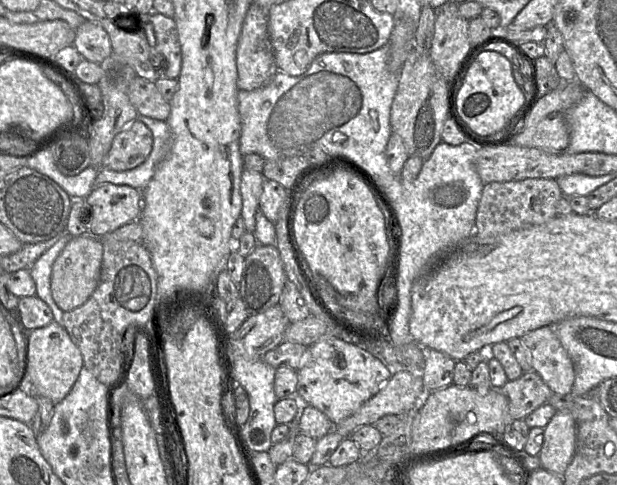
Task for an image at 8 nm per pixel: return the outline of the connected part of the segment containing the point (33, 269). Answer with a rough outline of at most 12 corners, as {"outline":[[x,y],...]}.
{"outline":[[70,236],[43,253],[29,271],[36,296],[51,301],[52,265]]}

